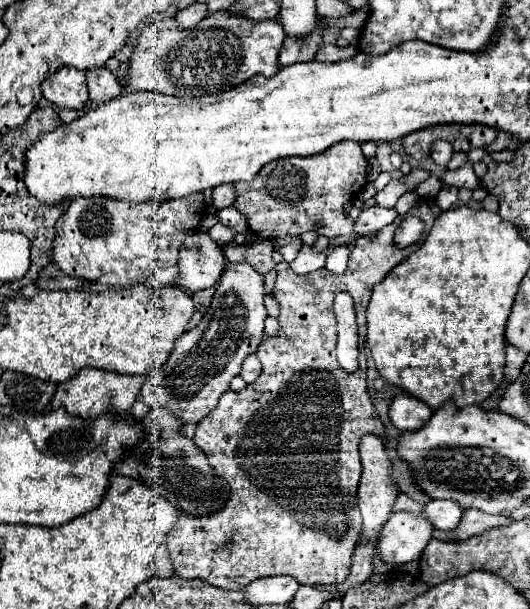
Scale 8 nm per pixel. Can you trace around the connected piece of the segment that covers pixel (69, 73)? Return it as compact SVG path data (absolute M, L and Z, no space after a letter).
M59 67L59 71L49 75L41 83L41 93L57 107L81 109L89 99L85 71L79 71L75 67Z

